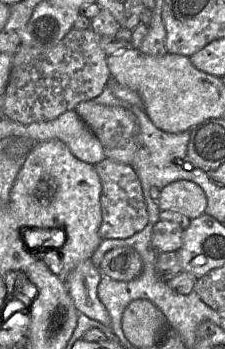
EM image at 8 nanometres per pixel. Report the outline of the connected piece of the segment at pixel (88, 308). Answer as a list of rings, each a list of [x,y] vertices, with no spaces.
[[[90,259],[81,262],[75,269],[73,269],[65,278],[65,283],[72,301],[79,313],[87,317],[99,321],[106,327],[111,327],[111,319],[105,306],[100,301],[97,294],[98,284],[103,277],[100,267],[96,267]]]

